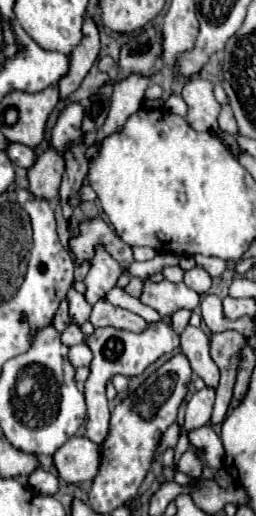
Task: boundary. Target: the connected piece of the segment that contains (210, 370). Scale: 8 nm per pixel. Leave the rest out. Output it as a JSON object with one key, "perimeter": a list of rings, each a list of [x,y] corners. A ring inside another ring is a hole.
{"perimeter":[[[186,326],[186,330],[180,334],[180,348],[188,356],[192,370],[206,382],[206,386],[216,388],[220,372],[210,358],[210,338],[202,332],[202,328]]]}

